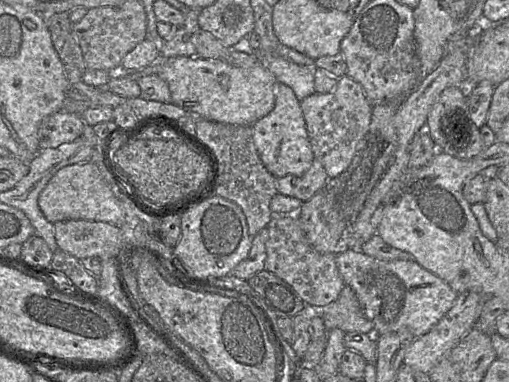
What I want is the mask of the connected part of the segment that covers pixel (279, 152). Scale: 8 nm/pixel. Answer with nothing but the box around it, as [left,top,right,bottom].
[252,81,315,178]

